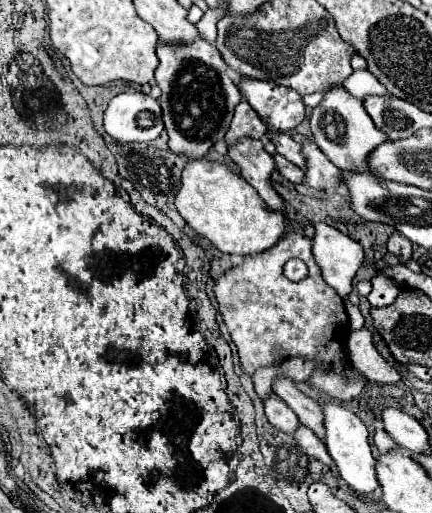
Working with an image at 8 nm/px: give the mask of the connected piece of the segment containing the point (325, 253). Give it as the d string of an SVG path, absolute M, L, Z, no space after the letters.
M324 222L314 224L314 228L316 228L316 234L314 234L312 250L314 250L314 258L316 258L318 266L322 268L322 276L324 276L324 280L338 292L338 296L344 300L350 330L360 330L360 328L364 328L364 318L362 318L358 306L354 306L354 304L348 300L348 294L352 292L352 278L354 278L354 274L364 266L364 252L362 252L362 246L360 246L358 242L354 242L350 236L338 232L336 228L332 228L332 226L324 224Z

